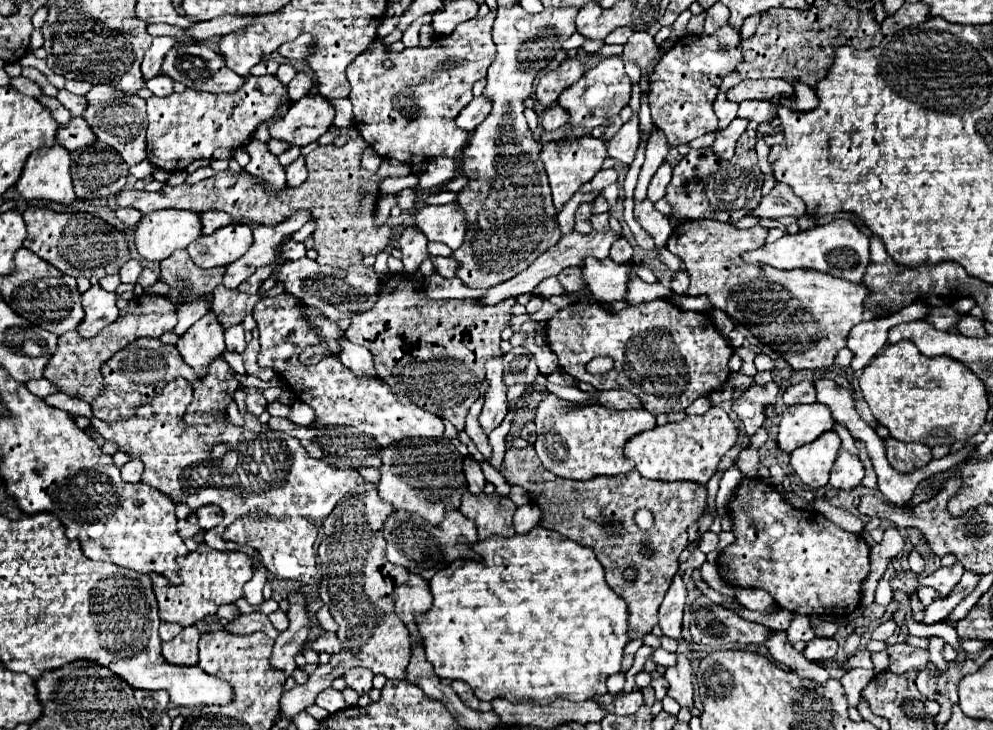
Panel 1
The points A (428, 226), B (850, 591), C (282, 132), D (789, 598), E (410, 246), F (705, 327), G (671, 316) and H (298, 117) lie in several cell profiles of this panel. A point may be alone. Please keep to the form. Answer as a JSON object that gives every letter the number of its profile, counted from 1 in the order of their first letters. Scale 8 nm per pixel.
{"A":1,"B":2,"C":3,"D":2,"E":4,"F":5,"G":5,"H":3}

